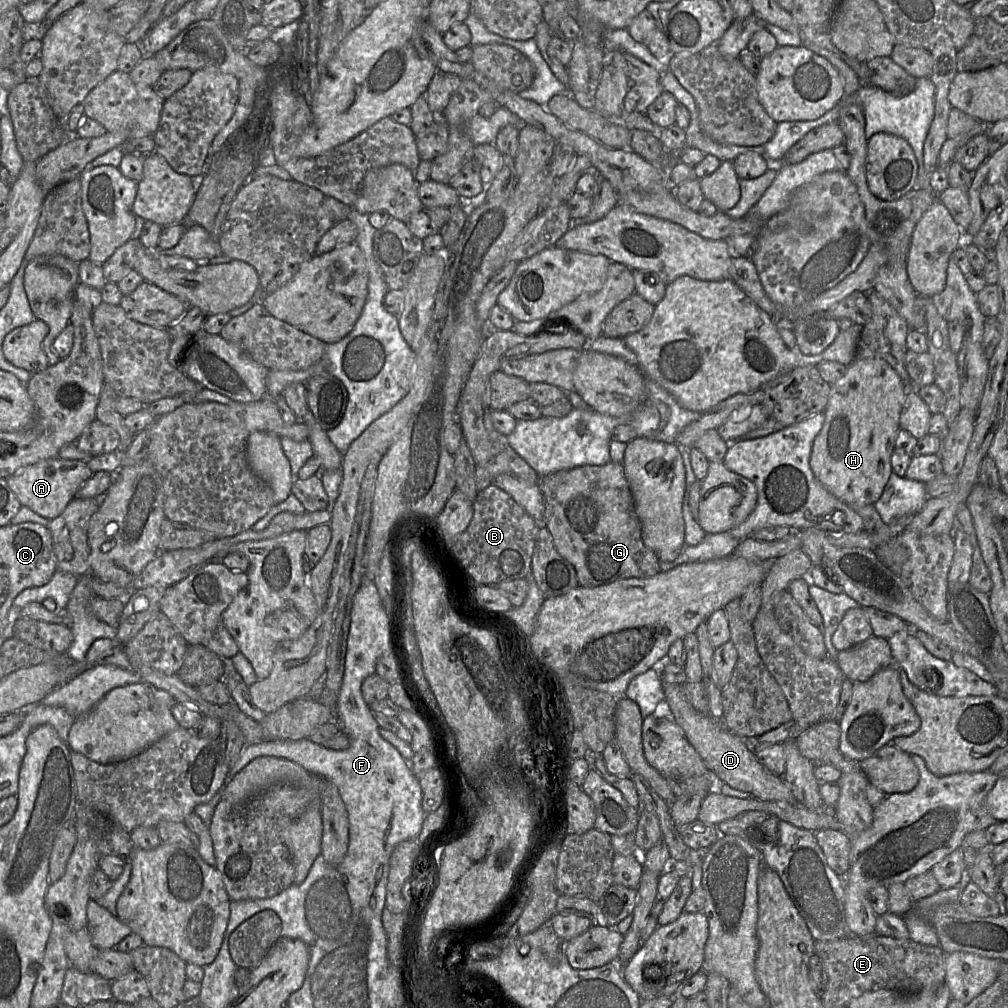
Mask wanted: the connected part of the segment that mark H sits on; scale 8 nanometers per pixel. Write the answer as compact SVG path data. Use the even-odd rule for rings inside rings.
M858 358L847 366L846 374L831 385L824 410L825 421L815 437L810 467L819 482L848 505L874 504L881 497L892 473L891 455L900 428L900 414L908 395L908 385L882 358Z

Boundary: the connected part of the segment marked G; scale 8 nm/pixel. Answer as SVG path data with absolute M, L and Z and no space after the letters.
M610 461L604 465L559 470L541 477L538 484L545 502L543 523L539 525L547 527L557 552L573 565L579 586L596 587L619 579L649 578L661 571L658 557L642 541L641 526L623 463Z

